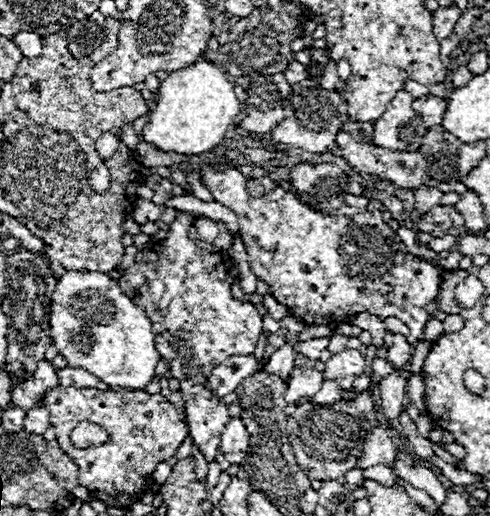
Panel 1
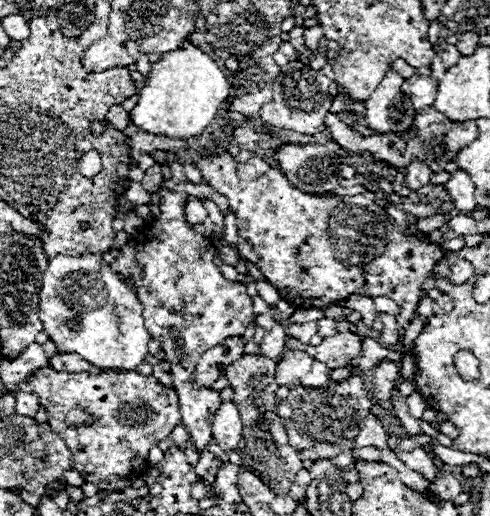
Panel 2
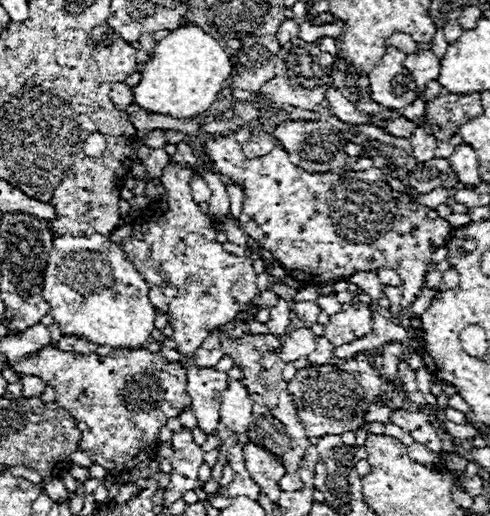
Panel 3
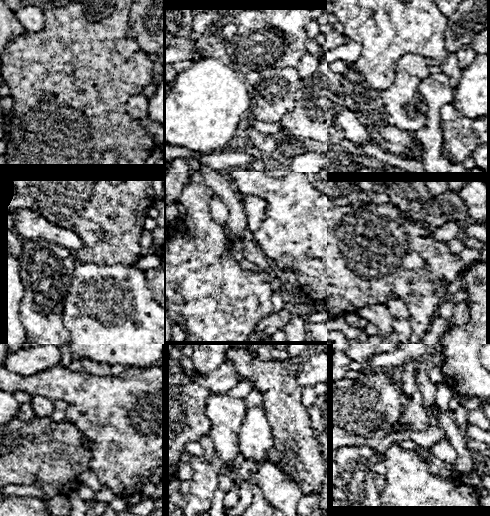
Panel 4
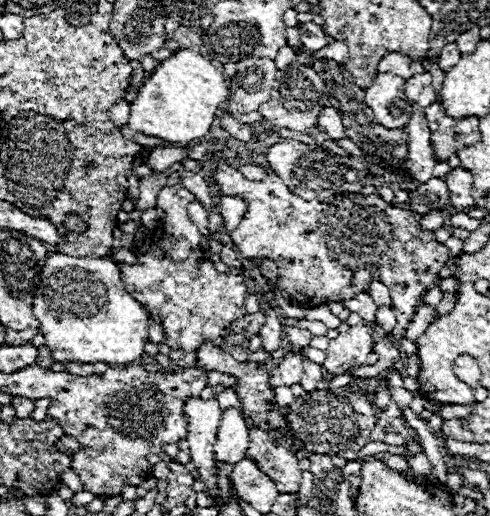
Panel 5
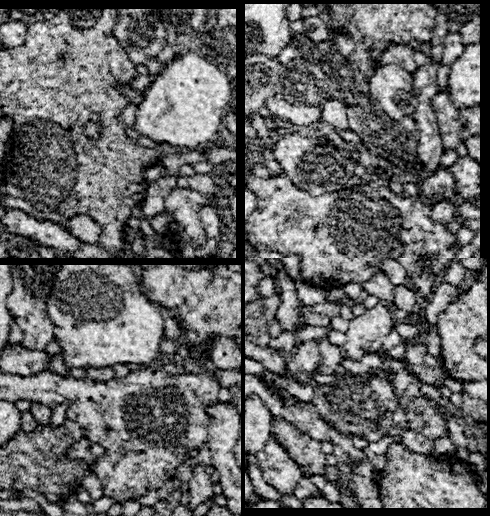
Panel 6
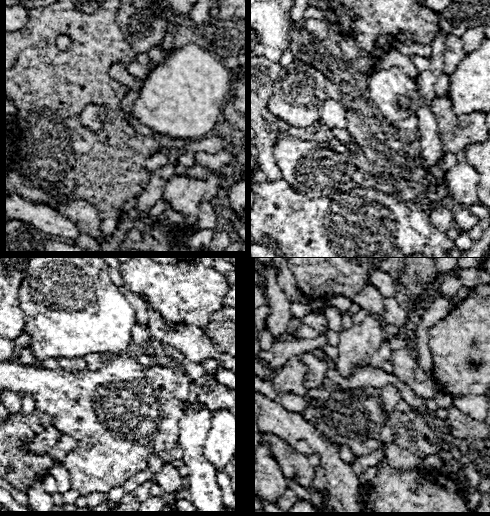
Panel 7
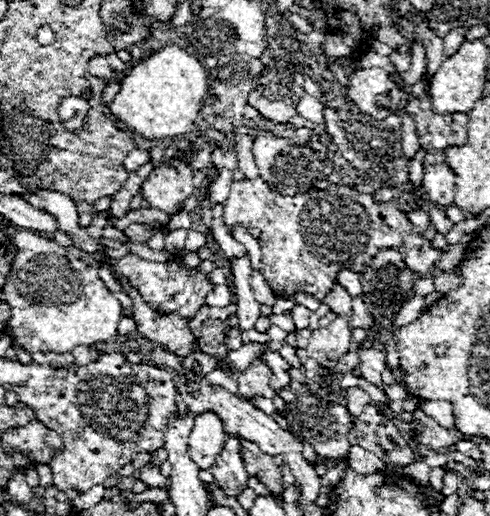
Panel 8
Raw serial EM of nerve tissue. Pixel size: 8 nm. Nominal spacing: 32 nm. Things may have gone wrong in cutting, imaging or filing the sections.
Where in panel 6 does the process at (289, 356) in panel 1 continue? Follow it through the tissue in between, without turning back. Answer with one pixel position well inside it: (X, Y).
(289, 315)

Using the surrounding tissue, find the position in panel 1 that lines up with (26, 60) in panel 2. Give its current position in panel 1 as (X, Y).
(37, 77)

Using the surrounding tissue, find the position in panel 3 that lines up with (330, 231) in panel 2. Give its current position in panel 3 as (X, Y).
(335, 207)

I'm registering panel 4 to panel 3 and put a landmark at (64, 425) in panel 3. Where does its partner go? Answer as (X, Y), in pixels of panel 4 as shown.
(75, 445)

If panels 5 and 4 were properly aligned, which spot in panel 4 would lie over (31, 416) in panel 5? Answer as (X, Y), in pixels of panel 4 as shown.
(50, 416)

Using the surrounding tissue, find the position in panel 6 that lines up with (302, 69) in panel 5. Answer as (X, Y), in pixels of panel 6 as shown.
(307, 64)

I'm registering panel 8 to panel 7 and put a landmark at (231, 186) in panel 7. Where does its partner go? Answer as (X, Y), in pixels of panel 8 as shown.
(207, 186)

